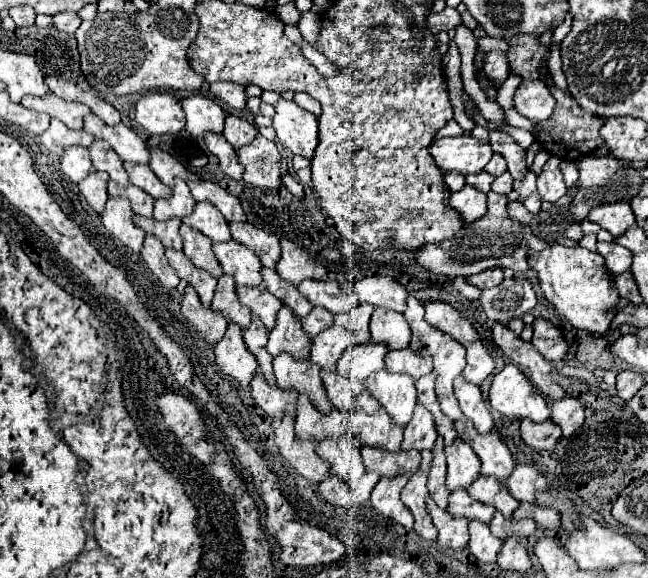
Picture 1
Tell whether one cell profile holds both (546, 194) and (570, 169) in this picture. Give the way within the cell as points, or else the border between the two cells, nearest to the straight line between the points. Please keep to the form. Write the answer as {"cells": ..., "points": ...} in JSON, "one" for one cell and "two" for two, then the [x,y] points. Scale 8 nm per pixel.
{"cells":"two","points":[[562,161],[562,163],[560,164],[560,168],[563,172],[564,181],[566,183],[568,190]]}

